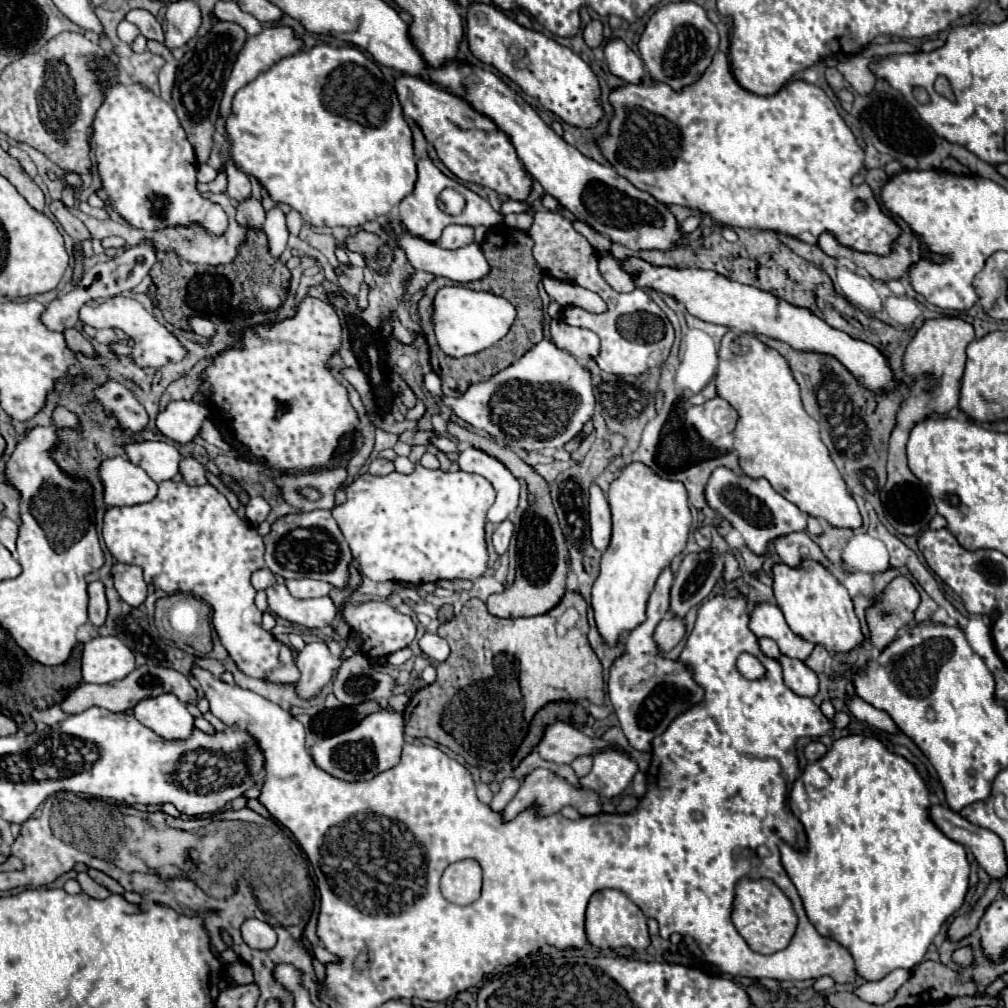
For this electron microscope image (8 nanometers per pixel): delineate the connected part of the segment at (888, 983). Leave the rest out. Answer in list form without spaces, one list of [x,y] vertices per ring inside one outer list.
[[[895,969],[891,971],[885,979],[875,981],[875,983],[861,983],[859,987],[853,989],[861,1001],[871,1003],[871,1005],[885,1005],[885,1001],[891,1001],[897,993],[897,989],[911,977],[909,969]]]

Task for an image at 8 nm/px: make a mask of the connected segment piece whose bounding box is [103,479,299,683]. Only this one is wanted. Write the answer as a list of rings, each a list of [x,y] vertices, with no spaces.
[[[163,481],[159,493],[153,501],[133,507],[111,507],[103,519],[103,539],[109,553],[127,565],[139,565],[145,575],[145,583],[163,589],[165,593],[191,593],[201,597],[213,607],[213,625],[229,651],[229,657],[237,667],[249,677],[267,677],[273,683],[295,683],[299,679],[299,669],[295,667],[293,653],[287,645],[275,641],[275,637],[261,627],[261,611],[255,607],[255,589],[251,585],[251,573],[265,567],[263,537],[257,527],[247,519],[239,517],[229,505],[227,497],[219,493],[211,483],[201,487],[187,485],[185,481]]]

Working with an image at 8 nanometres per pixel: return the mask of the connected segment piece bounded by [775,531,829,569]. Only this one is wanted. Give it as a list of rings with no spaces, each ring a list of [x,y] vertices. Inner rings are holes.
[[[805,531],[791,533],[787,537],[779,537],[775,541],[775,549],[777,549],[781,561],[789,567],[797,569],[797,567],[801,567],[801,561],[805,561],[805,559],[813,559],[813,561],[829,567],[827,557],[819,549],[819,545],[809,539],[809,535]]]

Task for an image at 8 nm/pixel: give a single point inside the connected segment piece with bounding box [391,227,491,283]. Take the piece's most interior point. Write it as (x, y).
(464, 265)

